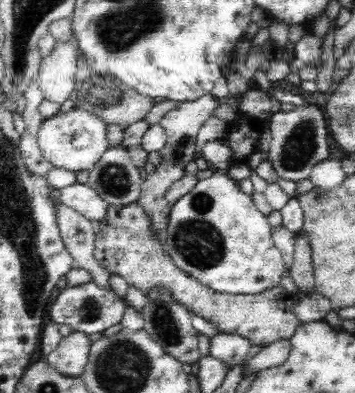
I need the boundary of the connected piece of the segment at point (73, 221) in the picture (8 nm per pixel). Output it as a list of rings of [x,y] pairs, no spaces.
[[[52,188],[51,192],[48,192],[48,197],[56,207],[56,219],[64,247],[77,268],[87,270],[94,284],[108,287],[110,273],[94,259],[96,234],[90,224],[91,220],[69,206],[62,205],[58,190]]]

